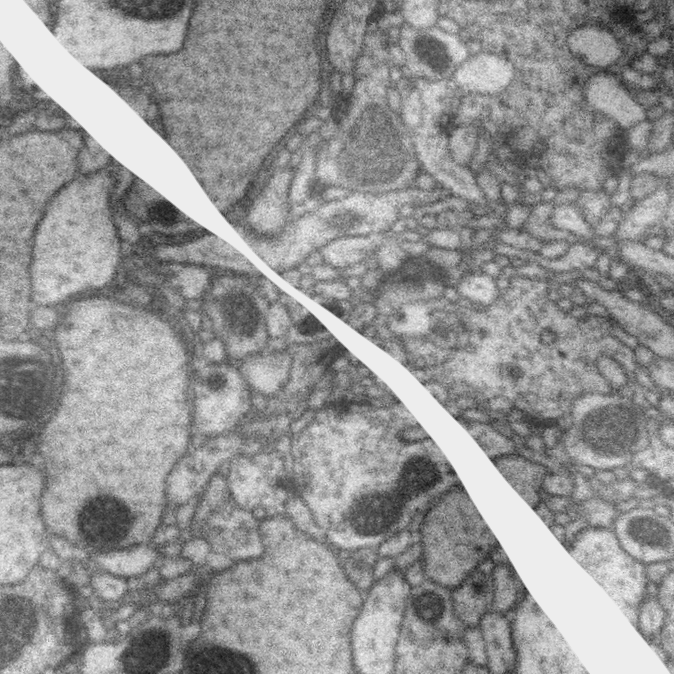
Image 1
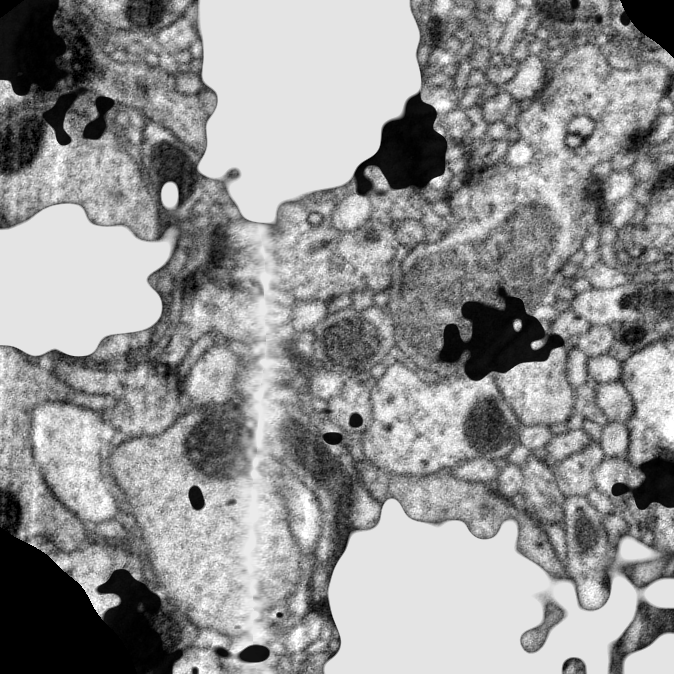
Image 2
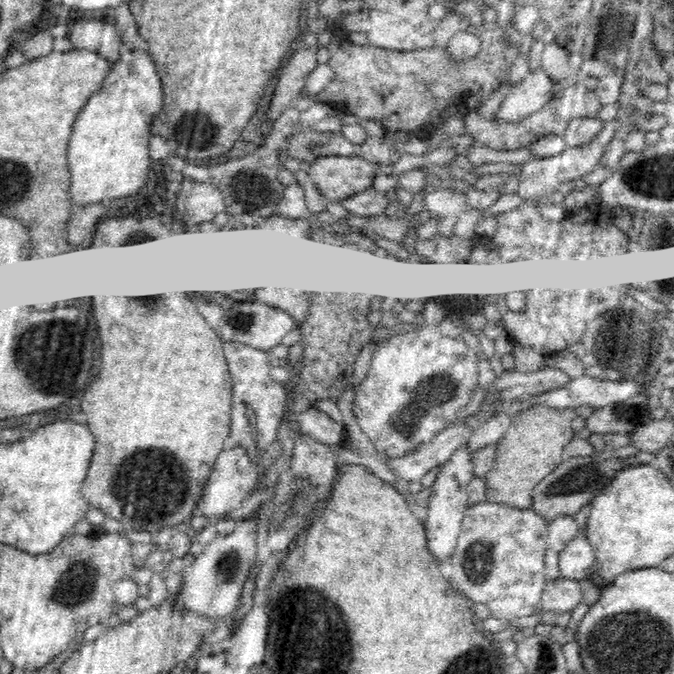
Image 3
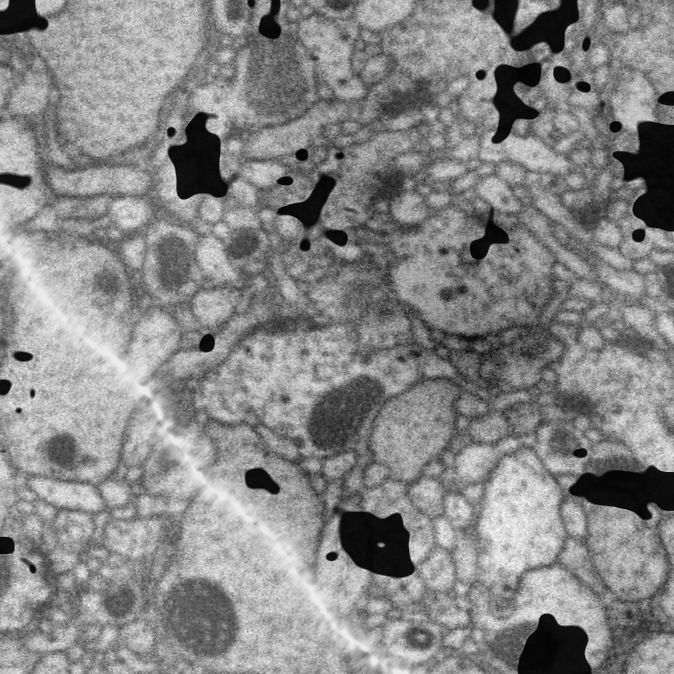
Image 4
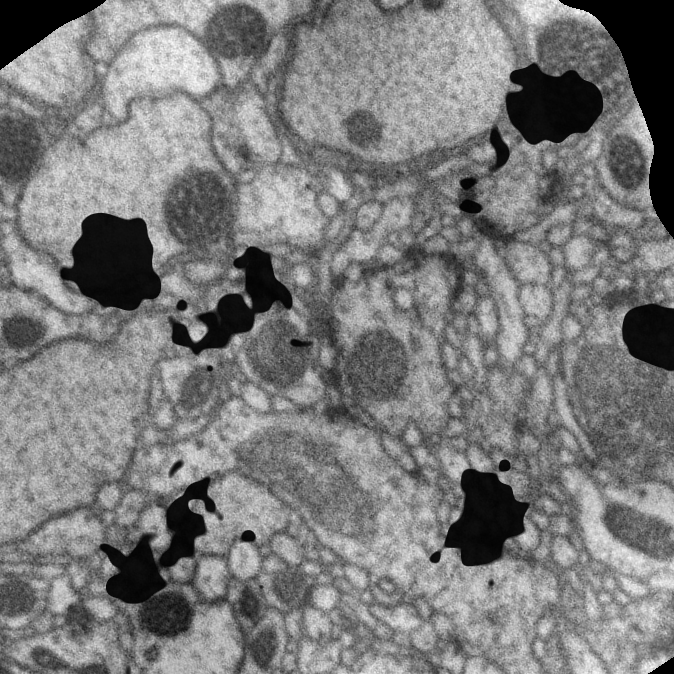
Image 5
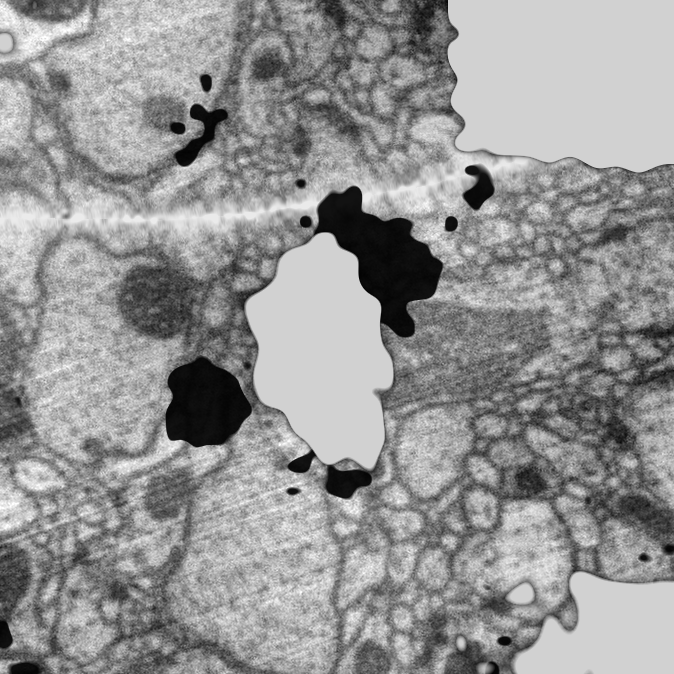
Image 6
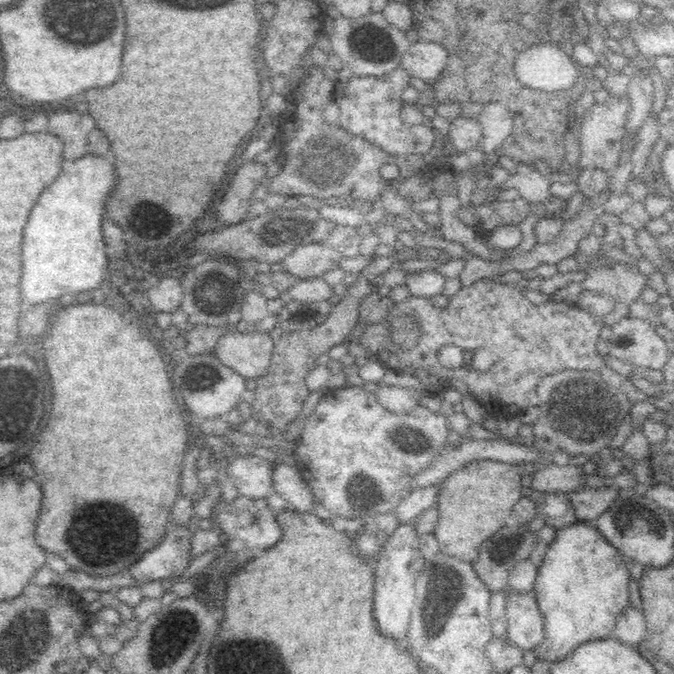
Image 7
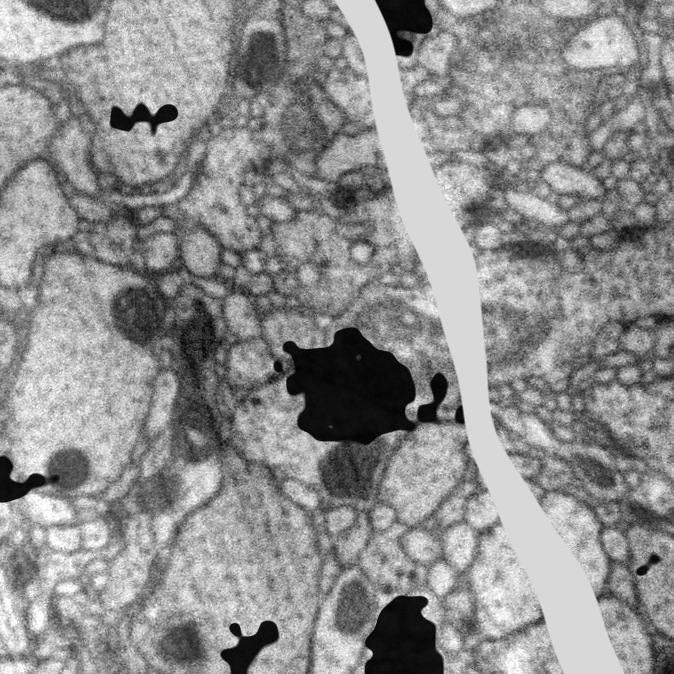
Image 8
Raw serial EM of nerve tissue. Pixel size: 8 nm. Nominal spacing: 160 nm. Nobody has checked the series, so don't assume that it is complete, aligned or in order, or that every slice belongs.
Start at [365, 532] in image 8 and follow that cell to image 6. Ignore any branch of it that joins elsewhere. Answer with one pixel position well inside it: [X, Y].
[363, 567]

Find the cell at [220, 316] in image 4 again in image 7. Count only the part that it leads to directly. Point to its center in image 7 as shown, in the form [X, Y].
[249, 354]

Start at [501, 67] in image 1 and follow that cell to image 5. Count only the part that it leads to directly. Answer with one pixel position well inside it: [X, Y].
[535, 300]

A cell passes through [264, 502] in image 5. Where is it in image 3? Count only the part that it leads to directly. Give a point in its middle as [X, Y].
[533, 448]

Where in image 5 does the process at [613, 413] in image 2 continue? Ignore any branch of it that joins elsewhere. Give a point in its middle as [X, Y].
[211, 577]

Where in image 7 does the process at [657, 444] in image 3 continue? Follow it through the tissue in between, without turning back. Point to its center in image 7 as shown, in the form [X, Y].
[588, 504]

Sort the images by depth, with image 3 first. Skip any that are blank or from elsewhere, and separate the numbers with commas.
3, 7, 1, 4, 8, 2, 6, 5

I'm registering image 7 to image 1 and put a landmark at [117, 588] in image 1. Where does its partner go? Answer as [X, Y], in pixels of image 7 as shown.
[125, 590]

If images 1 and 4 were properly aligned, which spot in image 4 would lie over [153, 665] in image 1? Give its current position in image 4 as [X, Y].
[134, 603]

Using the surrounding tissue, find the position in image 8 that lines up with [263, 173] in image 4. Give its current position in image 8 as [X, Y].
[284, 218]

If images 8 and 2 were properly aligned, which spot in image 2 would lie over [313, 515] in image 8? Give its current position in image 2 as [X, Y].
[488, 478]

